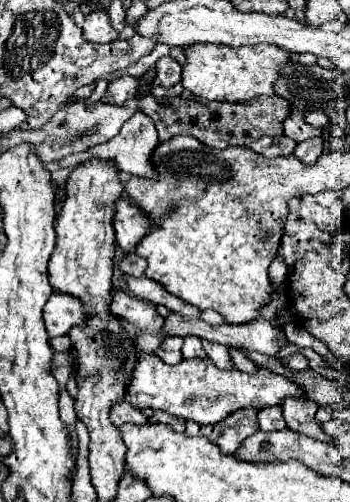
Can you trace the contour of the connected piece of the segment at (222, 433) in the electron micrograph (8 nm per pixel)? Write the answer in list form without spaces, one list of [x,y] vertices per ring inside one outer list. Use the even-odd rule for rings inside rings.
[[[246,407],[246,411],[234,411],[234,415],[228,415],[222,423],[214,425],[186,423],[186,435],[214,441],[224,455],[232,455],[244,443],[244,439],[254,435],[258,429],[258,411],[254,411],[254,407]]]

